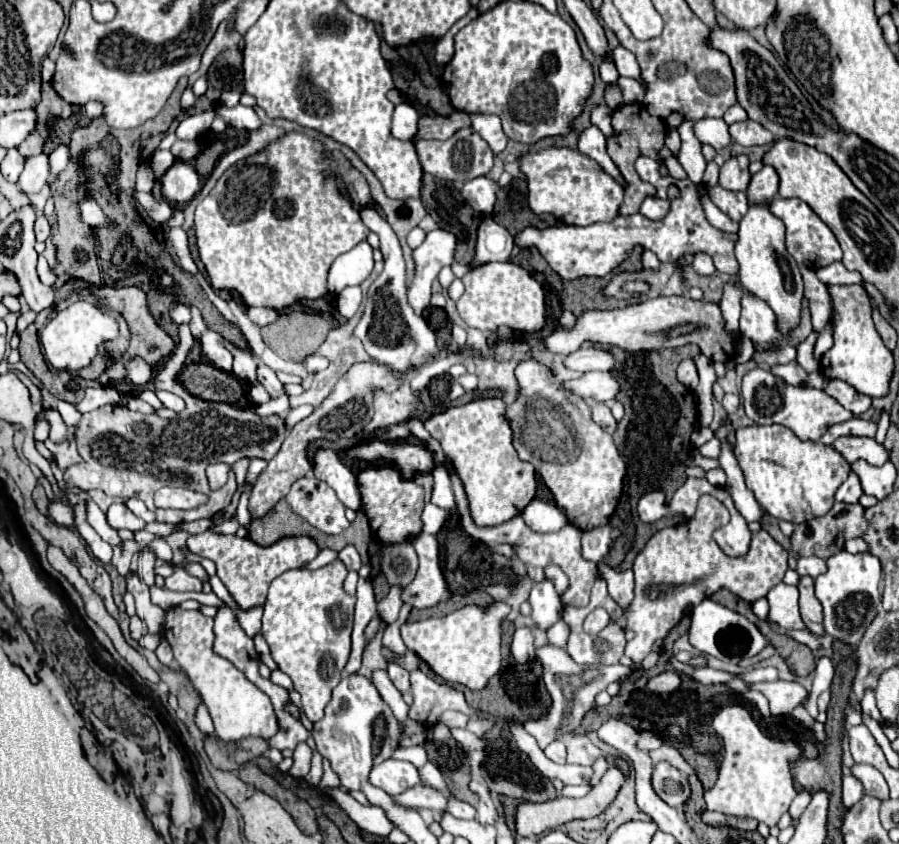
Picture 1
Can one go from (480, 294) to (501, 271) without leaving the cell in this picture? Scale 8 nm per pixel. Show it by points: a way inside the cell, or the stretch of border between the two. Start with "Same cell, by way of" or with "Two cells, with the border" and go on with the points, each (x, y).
Same cell, by way of (487, 280)

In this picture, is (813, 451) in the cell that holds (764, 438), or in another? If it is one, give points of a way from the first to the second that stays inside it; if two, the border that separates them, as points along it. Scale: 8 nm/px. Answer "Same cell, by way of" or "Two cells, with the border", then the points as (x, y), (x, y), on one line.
Same cell, by way of (787, 448)

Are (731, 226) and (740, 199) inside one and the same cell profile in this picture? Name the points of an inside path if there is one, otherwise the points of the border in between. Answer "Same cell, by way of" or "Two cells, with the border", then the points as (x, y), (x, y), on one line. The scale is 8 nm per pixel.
Two cells, with the border (708, 190), (711, 202), (721, 212), (727, 214), (731, 220), (739, 223)

